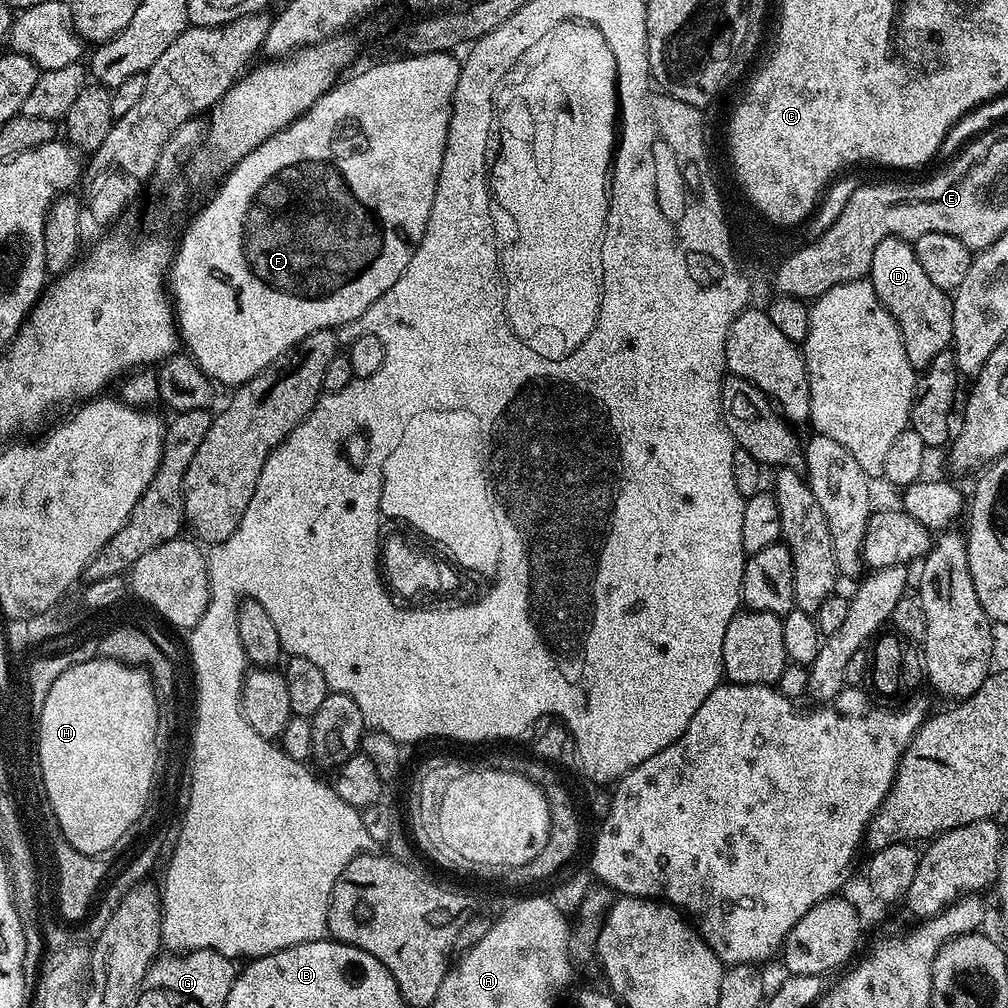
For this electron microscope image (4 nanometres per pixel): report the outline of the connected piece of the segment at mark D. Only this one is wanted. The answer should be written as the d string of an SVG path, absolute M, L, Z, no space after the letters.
M897 236L878 242L874 258L870 258L870 266L872 285L880 304L900 327L910 366L917 370L928 368L938 354L949 351L952 343L952 296L930 282L930 277L918 263L915 247Z

